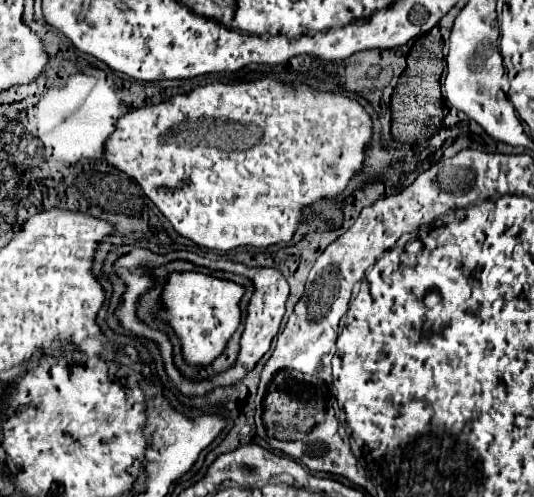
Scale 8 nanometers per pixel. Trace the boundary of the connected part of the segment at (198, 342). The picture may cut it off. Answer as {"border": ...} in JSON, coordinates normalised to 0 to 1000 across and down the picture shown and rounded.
{"border":[[[324,549],[305,586],[309,626],[298,630],[298,642],[320,650],[343,690],[343,714],[361,734],[399,730],[403,718],[421,702],[425,682],[448,658],[448,602],[455,581],[440,569],[414,565],[406,557],[384,553],[384,565],[365,565],[365,553],[380,549]]]}

